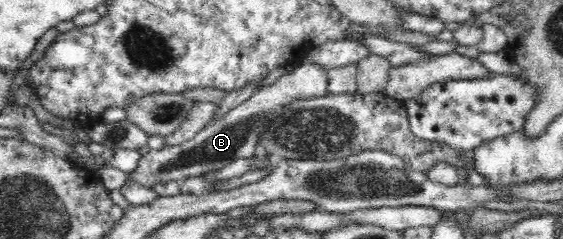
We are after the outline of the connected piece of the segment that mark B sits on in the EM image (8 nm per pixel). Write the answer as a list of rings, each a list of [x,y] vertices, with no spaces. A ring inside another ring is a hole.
[[[297,62],[289,73],[268,86],[259,88],[246,101],[231,109],[221,119],[213,119],[193,139],[181,145],[165,145],[162,149],[145,149],[135,171],[128,177],[145,187],[156,183],[182,181],[189,176],[199,176],[207,171],[217,171],[231,165],[237,159],[255,156],[259,136],[275,120],[287,113],[287,106],[296,99],[311,99],[328,94],[327,72],[316,63]]]

